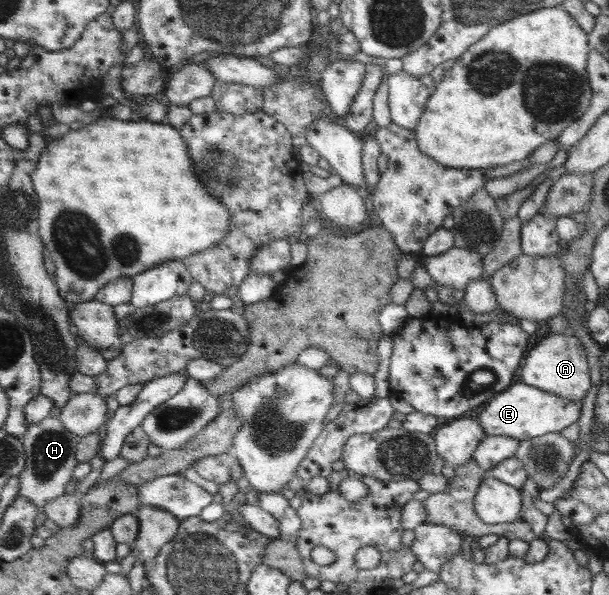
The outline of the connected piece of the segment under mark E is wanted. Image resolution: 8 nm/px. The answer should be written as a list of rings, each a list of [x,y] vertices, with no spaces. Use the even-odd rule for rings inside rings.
[[[524,383],[510,384],[506,390],[496,394],[482,406],[477,414],[486,436],[505,436],[522,441],[534,439],[546,433],[559,433],[580,418],[581,402],[566,402],[553,394]]]

